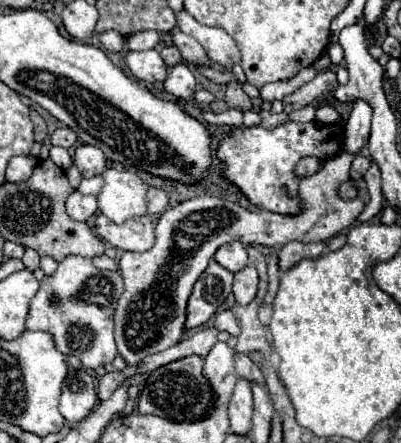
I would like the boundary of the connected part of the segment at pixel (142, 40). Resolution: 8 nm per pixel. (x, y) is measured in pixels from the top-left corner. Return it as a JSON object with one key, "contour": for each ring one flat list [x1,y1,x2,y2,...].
{"contour":[[143,30,143,32,137,32,133,34,129,40,127,40,127,46,129,50,151,50,159,44,159,34,153,32,153,30]]}

